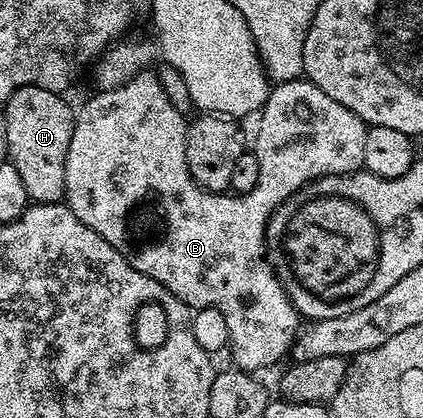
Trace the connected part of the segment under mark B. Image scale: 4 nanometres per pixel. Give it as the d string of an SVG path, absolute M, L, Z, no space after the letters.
M150 69L142 71L133 79L129 79L122 87L113 87L107 91L99 90L98 95L92 96L82 108L80 106L77 108L72 129L72 141L68 145L68 157L64 165L64 185L66 186L64 202L67 207L72 209L72 213L76 213L76 217L80 221L84 221L84 225L88 225L88 229L100 233L100 237L104 237L104 241L108 241L108 245L115 247L136 270L160 281L160 285L164 285L164 289L171 291L180 302L186 304L187 308L211 307L213 311L217 311L218 317L224 321L226 326L228 352L230 351L231 357L234 358L233 366L239 371L262 373L265 367L270 367L273 363L280 362L285 355L291 354L296 343L296 336L299 334L298 323L300 324L298 310L290 303L286 291L282 288L282 282L278 280L274 268L270 266L270 261L266 257L266 222L270 220L270 214L277 209L278 204L284 202L290 195L296 195L301 187L305 187L312 180L325 175L353 175L354 172L363 170L364 137L368 130L368 124L360 117L356 117L356 113L352 113L352 109L344 109L344 105L340 105L340 101L332 101L332 97L328 97L328 93L324 93L324 89L320 89L305 77L289 79L287 83L271 86L270 95L260 112L262 120L258 123L258 136L255 137L254 144L252 144L254 156L260 161L260 181L256 181L256 189L252 189L247 195L200 193L198 183L192 177L186 160L188 119L185 119L174 108L174 103L170 100L165 85L152 72L153 70Z

